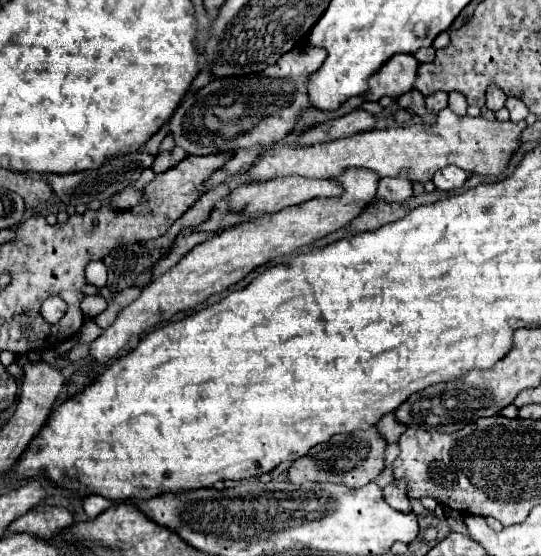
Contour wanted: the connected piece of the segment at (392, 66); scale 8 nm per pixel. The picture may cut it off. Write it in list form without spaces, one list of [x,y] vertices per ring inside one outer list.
[[[396,54],[390,58],[376,76],[370,78],[370,90],[366,92],[366,100],[378,102],[382,96],[402,96],[414,88],[416,82],[418,60],[410,54]]]

